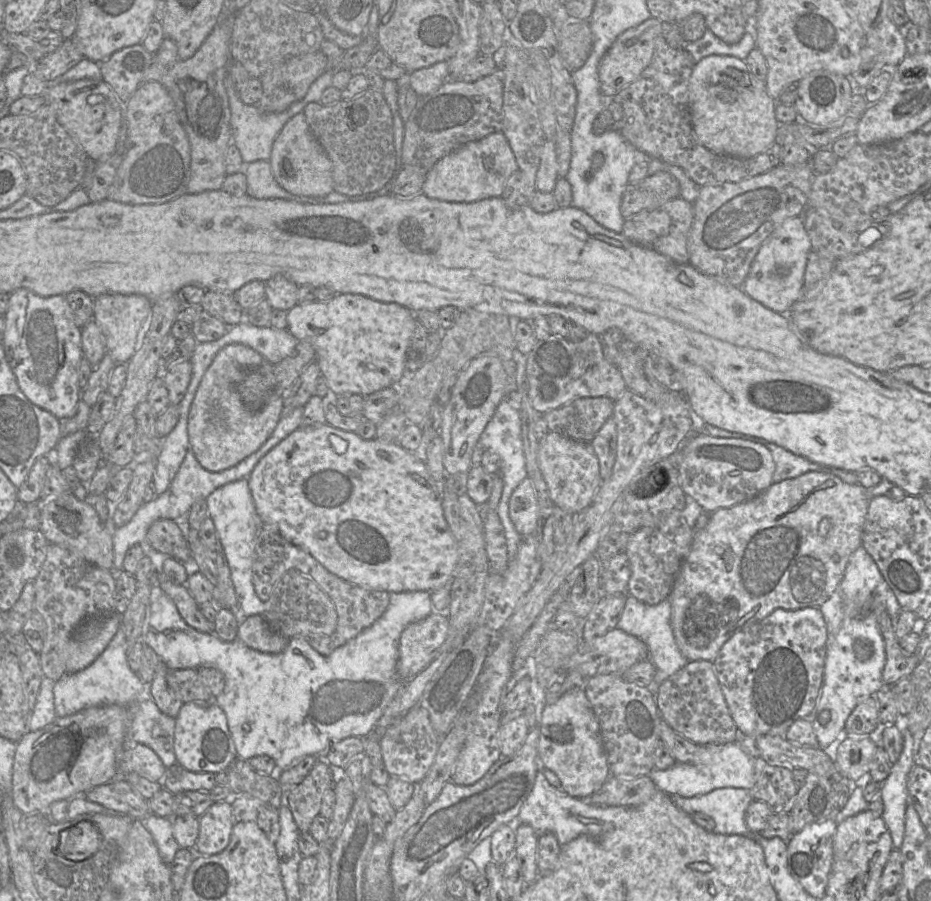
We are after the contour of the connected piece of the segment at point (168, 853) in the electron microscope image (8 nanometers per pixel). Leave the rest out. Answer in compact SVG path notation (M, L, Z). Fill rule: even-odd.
M150 813L143 820L143 824L152 835L161 859L170 865L175 853L180 848L173 836L172 818L164 818Z

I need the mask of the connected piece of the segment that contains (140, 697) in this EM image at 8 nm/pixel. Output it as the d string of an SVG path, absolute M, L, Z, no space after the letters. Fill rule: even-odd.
M121 624L98 658L85 669L67 674L56 681L53 693L57 717L69 716L89 707L117 704L130 711L132 720L132 705L139 705L147 699L152 699L149 684L144 683L128 664L126 633Z

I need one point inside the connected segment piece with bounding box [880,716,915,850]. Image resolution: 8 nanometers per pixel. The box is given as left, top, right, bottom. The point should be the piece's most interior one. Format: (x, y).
(894, 790)

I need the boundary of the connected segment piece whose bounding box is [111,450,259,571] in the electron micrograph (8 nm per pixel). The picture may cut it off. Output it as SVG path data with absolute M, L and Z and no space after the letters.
M188 450L176 476L166 491L152 501L143 503L126 525L116 529L112 536L114 559L113 569L111 571L123 570L123 562L126 552L134 545L145 545L148 529L155 521L160 519L170 519L175 521L184 520L190 508L196 501L202 499L206 500L213 491L225 484L248 478L256 466L255 462L258 458L257 454L253 457L251 454L229 469L219 472L211 472L201 466L192 450Z

